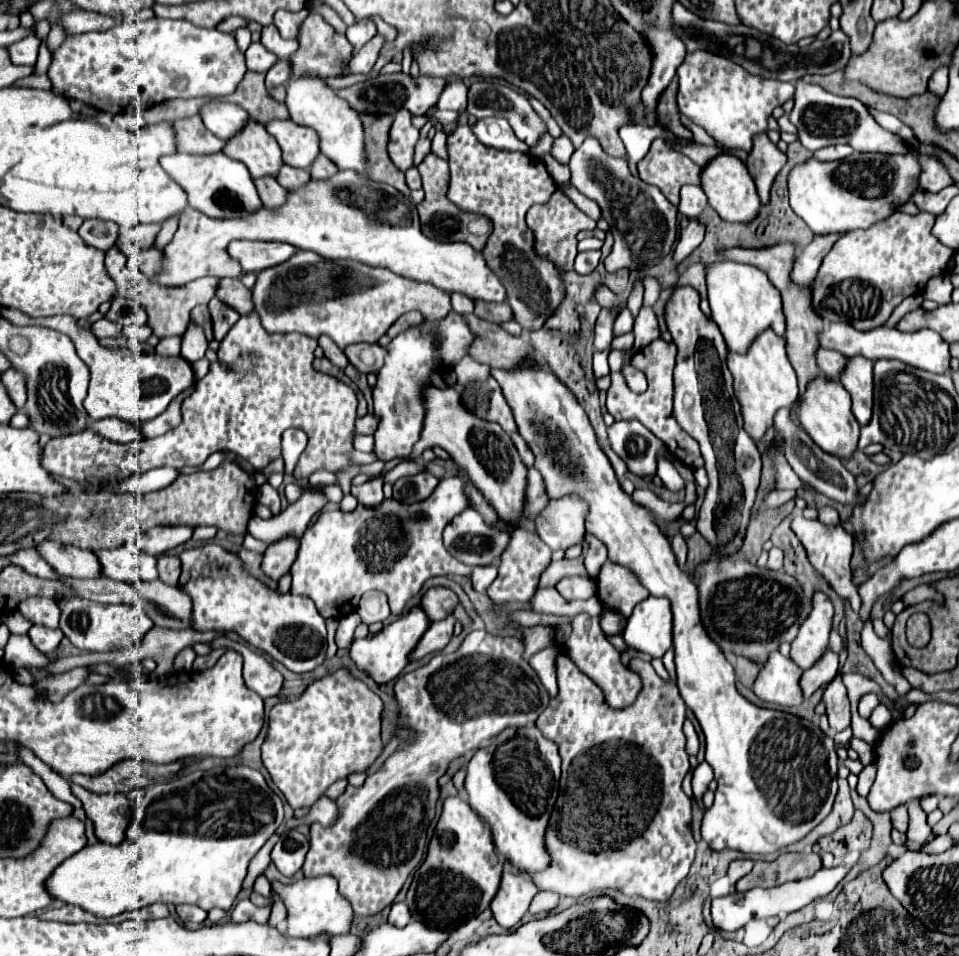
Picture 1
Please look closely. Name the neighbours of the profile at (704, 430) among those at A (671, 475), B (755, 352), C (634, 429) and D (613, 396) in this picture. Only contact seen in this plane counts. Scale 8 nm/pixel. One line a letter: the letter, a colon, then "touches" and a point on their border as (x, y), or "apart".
A: apart
B: touches (738, 401)
C: apart
D: touches (672, 407)

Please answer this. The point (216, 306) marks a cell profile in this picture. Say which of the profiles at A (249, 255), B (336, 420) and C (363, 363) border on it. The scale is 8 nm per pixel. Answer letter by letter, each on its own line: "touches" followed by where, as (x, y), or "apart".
A: apart
B: touches (231, 328)
C: apart

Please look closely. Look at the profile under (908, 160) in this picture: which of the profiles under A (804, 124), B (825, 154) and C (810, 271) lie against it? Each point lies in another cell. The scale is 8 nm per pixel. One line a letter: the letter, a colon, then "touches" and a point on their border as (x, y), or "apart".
A: touches (884, 152)
B: touches (833, 160)
C: touches (827, 234)

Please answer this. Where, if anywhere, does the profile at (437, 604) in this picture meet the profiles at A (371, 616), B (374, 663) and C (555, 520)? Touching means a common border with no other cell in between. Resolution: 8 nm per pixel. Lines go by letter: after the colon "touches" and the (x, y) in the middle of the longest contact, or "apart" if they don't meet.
A: apart
B: touches (424, 614)
C: apart

